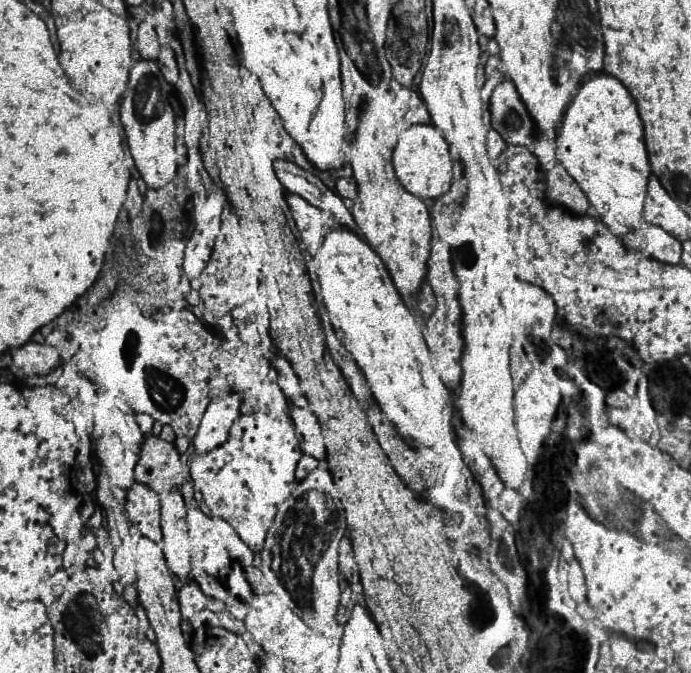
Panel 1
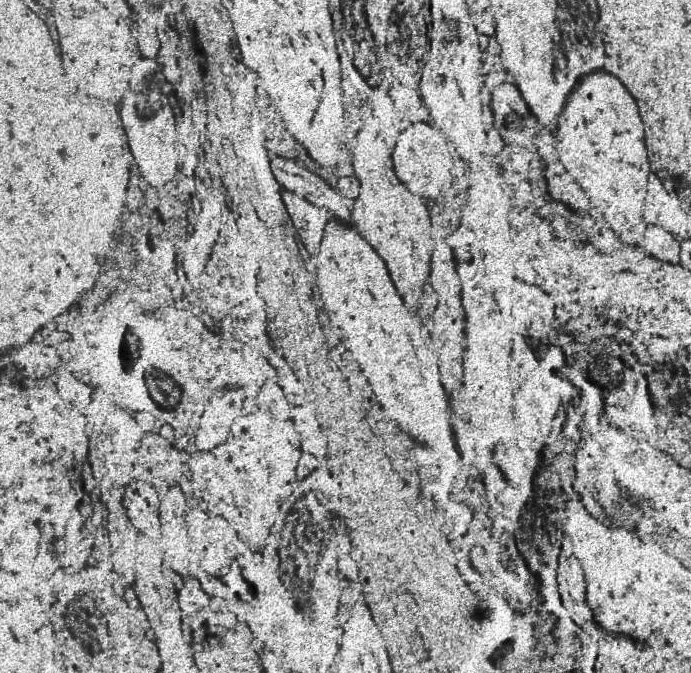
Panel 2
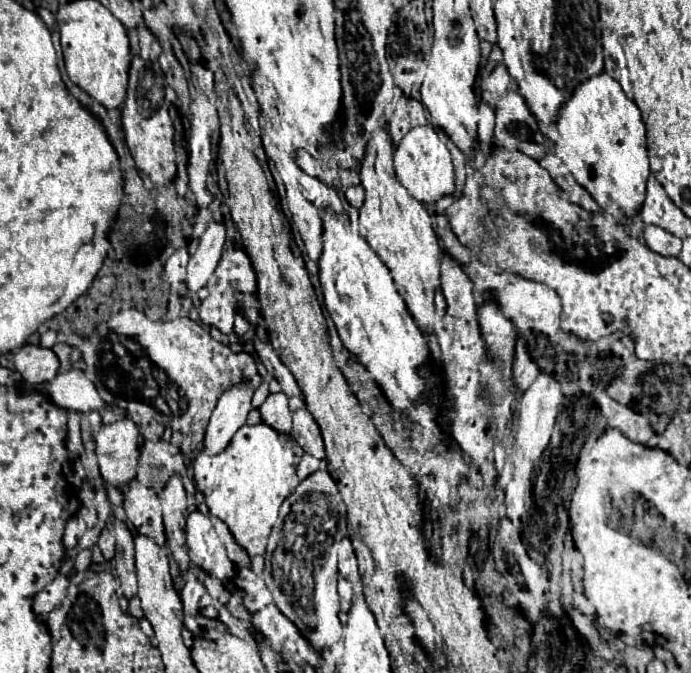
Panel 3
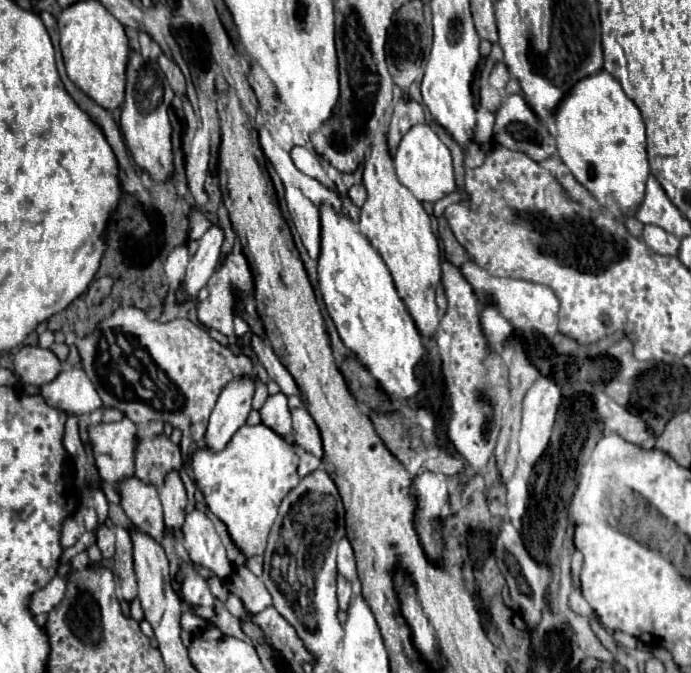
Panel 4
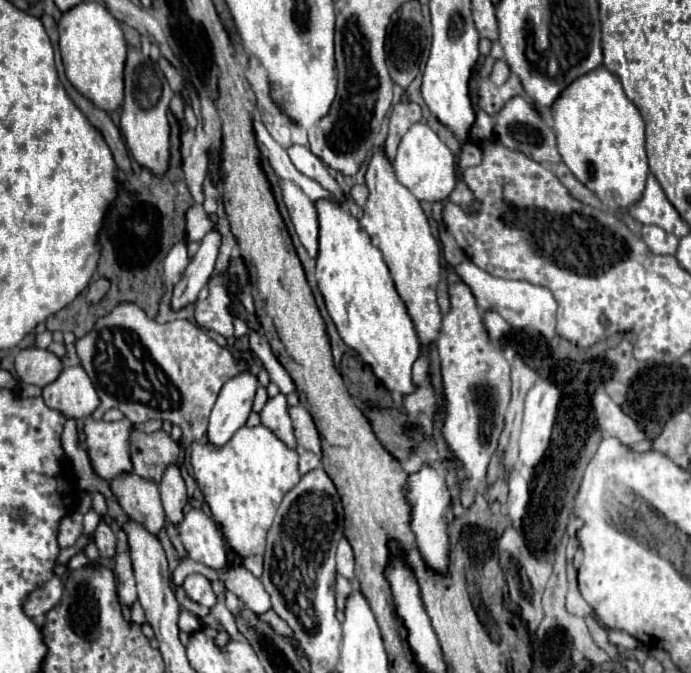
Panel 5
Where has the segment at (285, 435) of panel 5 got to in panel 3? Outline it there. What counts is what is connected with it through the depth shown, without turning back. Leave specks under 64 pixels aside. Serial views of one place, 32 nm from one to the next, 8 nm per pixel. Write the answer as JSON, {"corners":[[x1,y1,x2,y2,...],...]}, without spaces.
{"corners":[[270,392,266,396,266,400,260,404,260,418,262,422,270,424,272,428,276,428,278,432,288,432,290,430,290,408,288,408,288,400,282,392]]}

